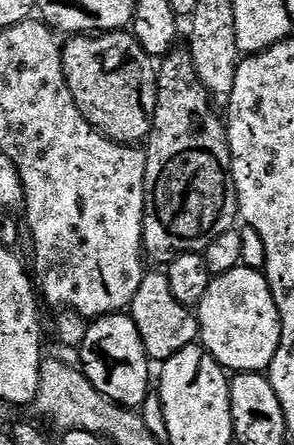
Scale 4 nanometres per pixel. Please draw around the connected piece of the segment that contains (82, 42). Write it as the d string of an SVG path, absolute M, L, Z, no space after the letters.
M102 32L97 36L74 36L61 47L63 72L66 82L75 98L76 107L93 126L101 137L111 143L140 144L145 143L150 134L152 110L146 107L148 100L155 97L158 89L156 62L146 49L139 44L138 39L130 32Z

